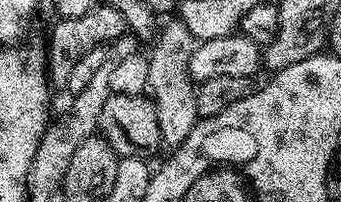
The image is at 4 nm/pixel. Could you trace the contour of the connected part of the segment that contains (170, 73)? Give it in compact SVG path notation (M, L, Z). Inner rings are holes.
M178 21L167 23L158 30L153 41L155 48L149 51L149 81L150 94L155 101L157 119L163 138L162 146L174 149L181 146L185 137L200 120L197 113L196 82L191 78L191 58L197 46L197 40L185 25Z

